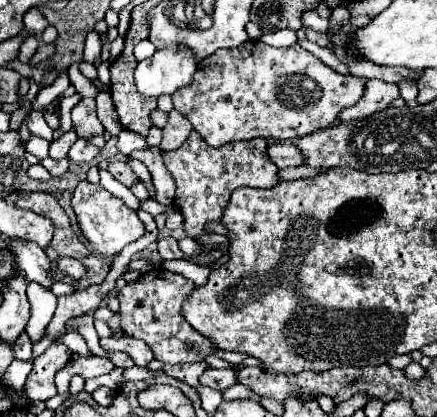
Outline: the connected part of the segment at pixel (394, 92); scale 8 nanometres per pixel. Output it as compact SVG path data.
M368 80L362 100L358 104L354 104L354 108L346 108L346 112L342 112L342 116L338 116L338 122L348 124L358 118L368 118L368 116L388 108L390 102L394 102L396 98L400 98L400 90L396 84L388 84L382 80Z

